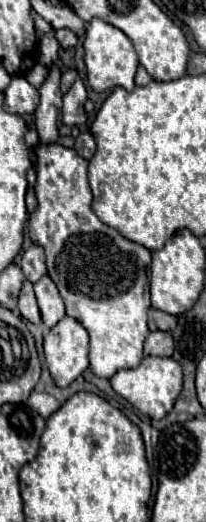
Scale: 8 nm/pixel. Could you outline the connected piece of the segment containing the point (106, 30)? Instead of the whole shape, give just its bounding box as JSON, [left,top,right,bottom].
[82,18,138,92]

